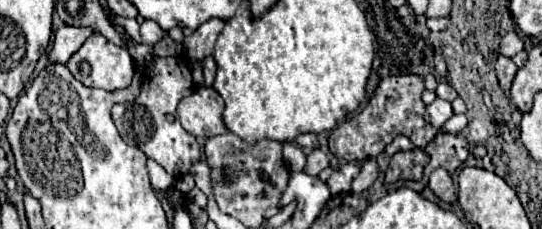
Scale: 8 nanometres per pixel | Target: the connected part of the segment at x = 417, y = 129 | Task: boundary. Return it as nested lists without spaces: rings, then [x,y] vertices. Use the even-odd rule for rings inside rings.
[[[389,75],[381,79],[367,107],[353,119],[339,123],[331,131],[329,151],[335,157],[349,163],[355,163],[355,159],[365,161],[369,157],[377,157],[385,149],[385,145],[393,141],[395,135],[407,135],[417,149],[425,149],[437,135],[437,129],[423,119],[423,113],[425,113],[425,103],[421,101],[423,91],[425,91],[425,85],[419,75]]]

